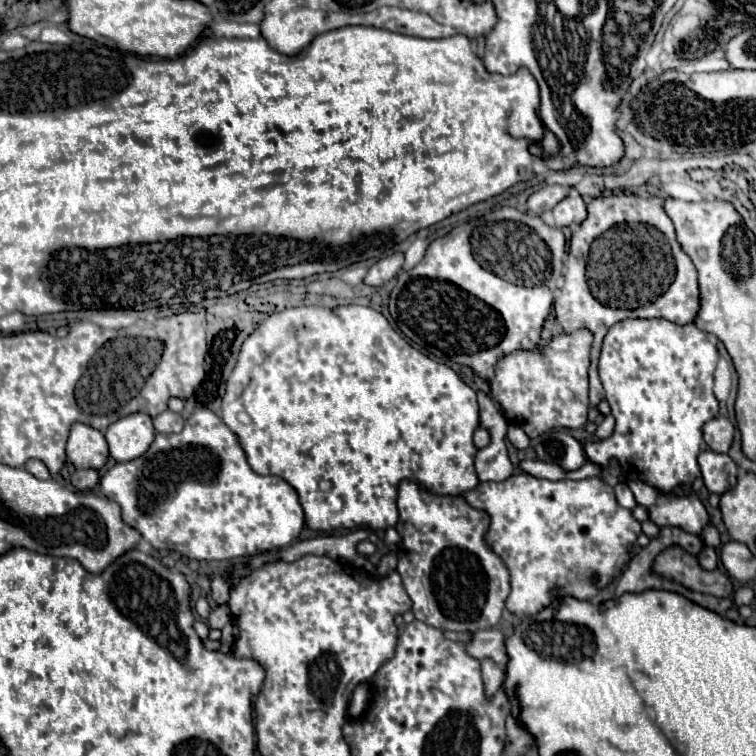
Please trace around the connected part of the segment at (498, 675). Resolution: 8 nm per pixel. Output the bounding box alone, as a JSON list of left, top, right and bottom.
[482,660,504,698]

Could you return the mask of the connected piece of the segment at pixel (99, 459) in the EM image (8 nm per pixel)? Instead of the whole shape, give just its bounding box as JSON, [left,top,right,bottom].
[66,424,108,470]

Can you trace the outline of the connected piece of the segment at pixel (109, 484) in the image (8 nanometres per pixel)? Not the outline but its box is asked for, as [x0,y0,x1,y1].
[100,408,304,560]

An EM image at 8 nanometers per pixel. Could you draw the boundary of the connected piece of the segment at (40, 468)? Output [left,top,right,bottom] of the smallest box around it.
[26,460,50,480]

